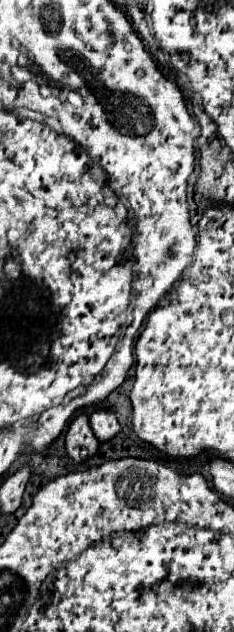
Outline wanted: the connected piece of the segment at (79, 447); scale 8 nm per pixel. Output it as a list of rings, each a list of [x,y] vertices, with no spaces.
[[[78,415],[66,433],[66,453],[74,463],[82,463],[90,457],[94,457],[94,453],[98,451],[98,439],[94,437],[90,425],[88,425],[88,417],[86,415]]]

